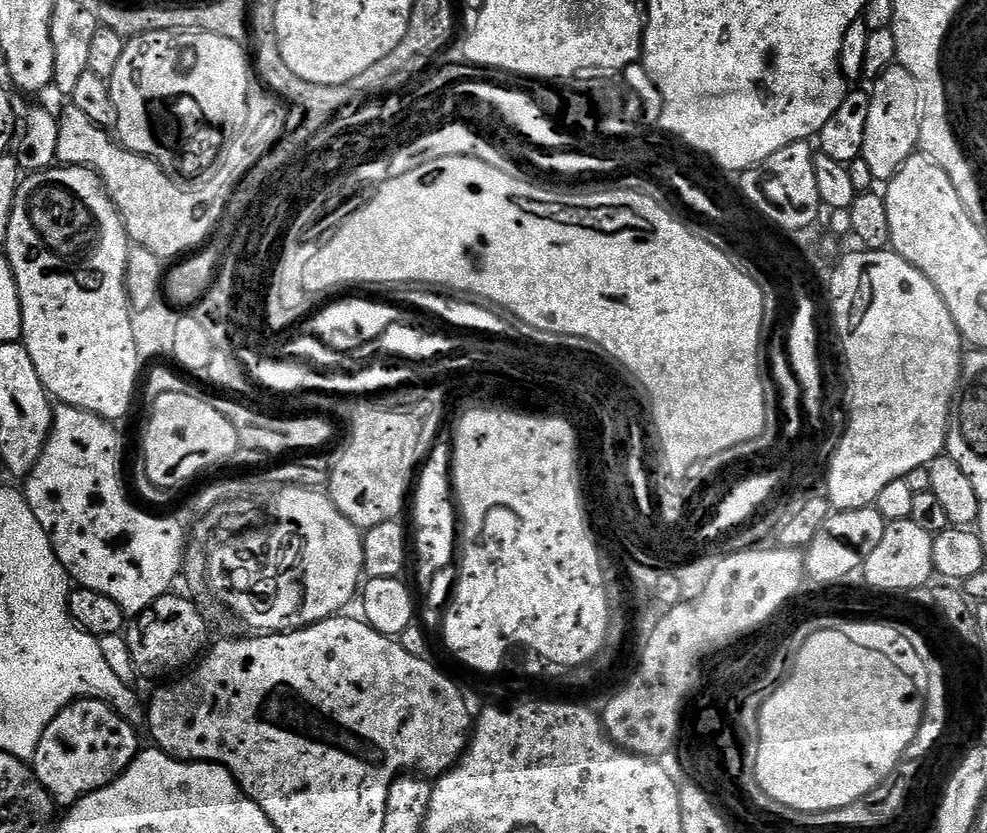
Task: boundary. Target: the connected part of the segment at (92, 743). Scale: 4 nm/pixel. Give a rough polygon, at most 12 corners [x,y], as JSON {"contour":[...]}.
{"contour":[[101,700],[60,711],[30,762],[57,805],[112,784],[142,748]]}

